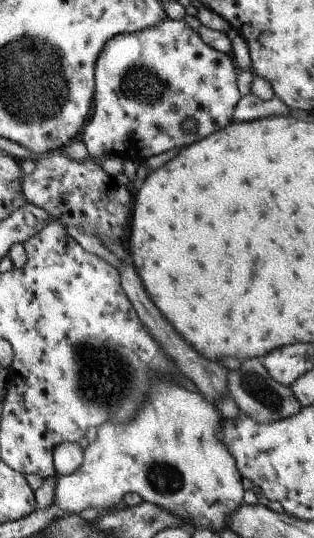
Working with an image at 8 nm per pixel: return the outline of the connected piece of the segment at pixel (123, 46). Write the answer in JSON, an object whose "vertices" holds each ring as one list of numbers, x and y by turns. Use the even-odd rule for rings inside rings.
{"vertices":[[168,18,159,21,157,25,153,25,153,27,149,27,149,29,131,32,129,34,118,34,111,37,108,41,105,41,94,64,93,81,94,91,93,99,91,99,90,114,88,115,87,122,83,125,79,138,81,138,88,156,92,159,99,160,114,156,123,162,132,161,143,163,148,157,161,154,173,148,181,149,199,142,201,139,208,137,219,129,224,129,231,122,230,117,233,114,237,101,240,99,237,83,235,83,235,71,231,65,230,57,208,47,201,41,199,35,193,29,189,28,189,25,187,25,184,20,169,20],[185,119,193,119,193,121,195,121,197,127,195,127,193,133,189,133,189,131,185,131,183,127,181,127,181,123,183,123]]}

